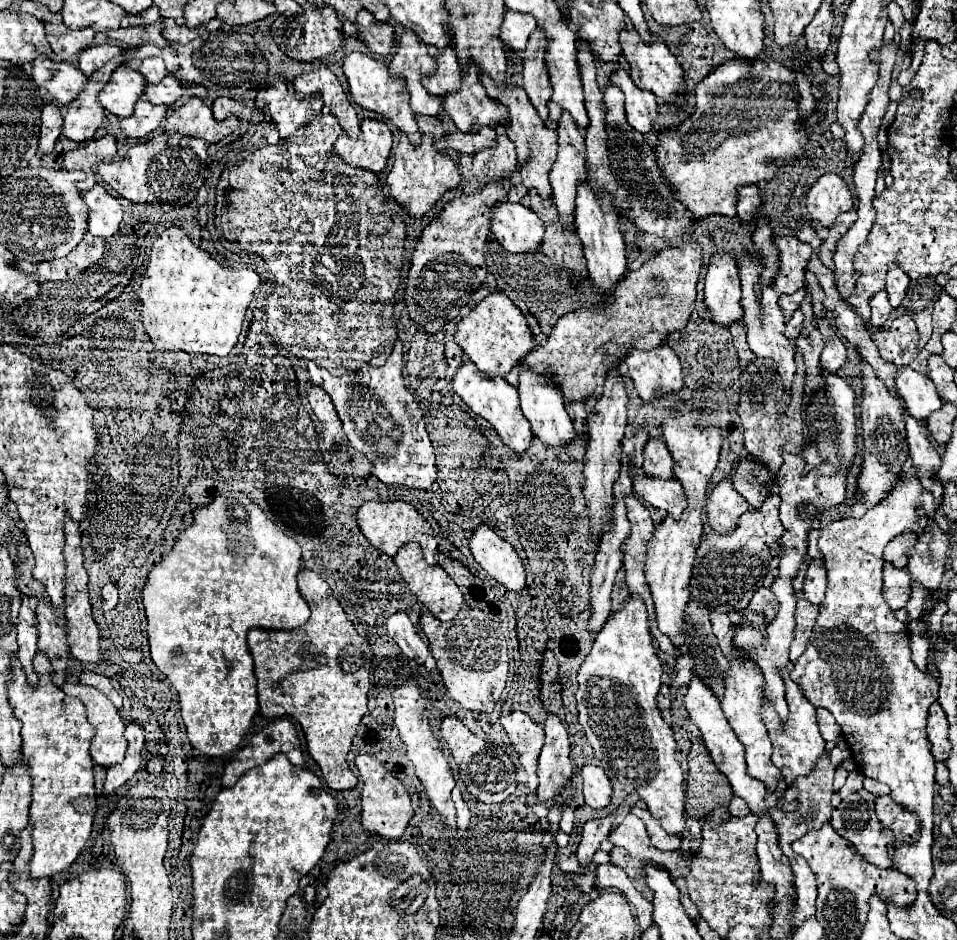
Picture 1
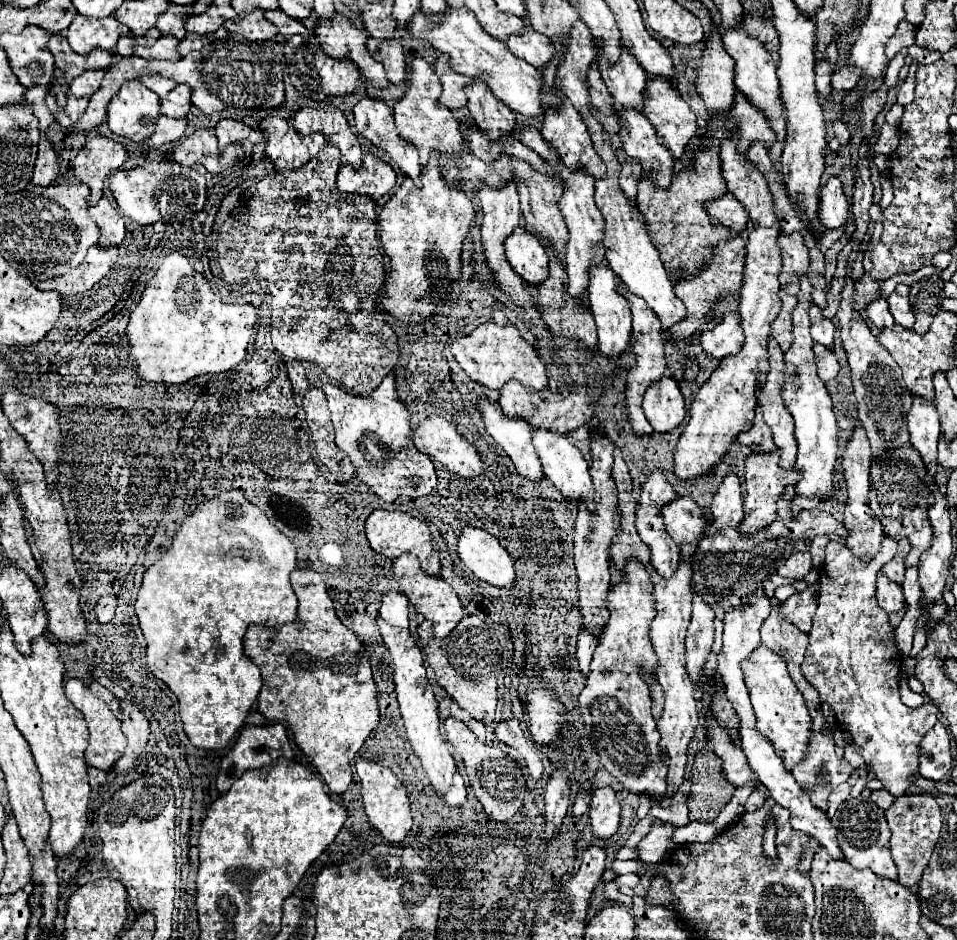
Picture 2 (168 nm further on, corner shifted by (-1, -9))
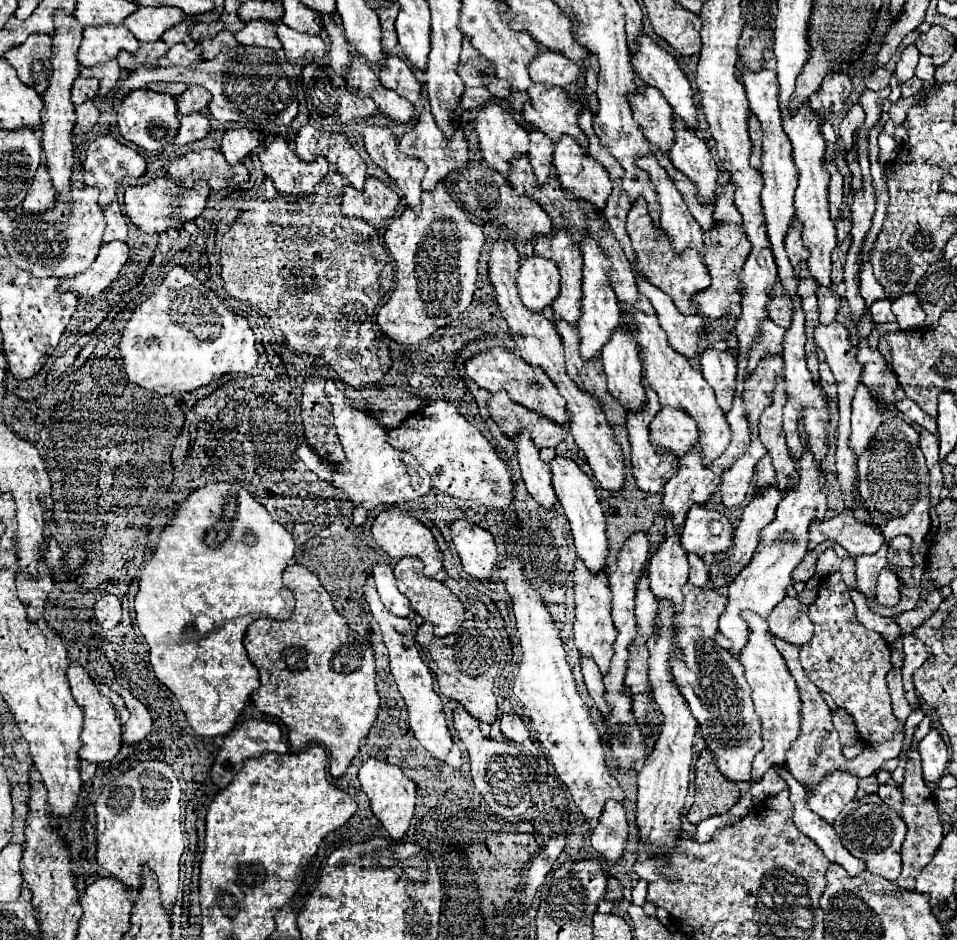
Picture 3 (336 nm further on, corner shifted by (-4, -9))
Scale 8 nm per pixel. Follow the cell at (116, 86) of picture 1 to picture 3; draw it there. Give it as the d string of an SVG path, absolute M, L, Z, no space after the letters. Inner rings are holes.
M134 89L130 91L122 103L116 107L118 111L118 133L146 149L146 151L156 151L156 149L162 149L166 147L168 143L172 143L172 137L176 135L176 129L178 129L178 117L176 117L176 101L172 95L168 93L156 93L156 91L150 91L150 89Z

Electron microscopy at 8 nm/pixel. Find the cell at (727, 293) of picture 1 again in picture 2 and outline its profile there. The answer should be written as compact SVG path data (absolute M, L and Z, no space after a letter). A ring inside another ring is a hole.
M727 313L727 317L717 323L711 331L705 331L701 335L701 347L703 351L721 361L723 357L737 355L743 345L743 331L741 331L741 317L739 313Z

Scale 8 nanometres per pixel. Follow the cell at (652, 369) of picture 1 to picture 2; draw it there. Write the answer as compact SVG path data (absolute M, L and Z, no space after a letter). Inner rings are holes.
M661 377L655 381L643 397L643 411L657 433L673 431L687 415L677 381L673 377Z

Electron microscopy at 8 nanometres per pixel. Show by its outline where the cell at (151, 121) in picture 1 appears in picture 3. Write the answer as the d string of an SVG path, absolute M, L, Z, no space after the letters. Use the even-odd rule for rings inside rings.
M192 113L180 119L180 127L176 131L176 145L186 145L196 139L206 137L210 131L210 119L202 113Z

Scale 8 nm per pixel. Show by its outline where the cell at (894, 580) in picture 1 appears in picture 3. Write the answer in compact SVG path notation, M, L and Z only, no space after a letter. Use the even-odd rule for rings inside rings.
M884 569L878 575L878 583L876 583L876 599L880 605L886 607L894 607L900 603L900 581L896 577L896 573L892 569Z

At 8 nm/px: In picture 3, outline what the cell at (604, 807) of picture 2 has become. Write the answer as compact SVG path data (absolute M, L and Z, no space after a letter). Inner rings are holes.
M608 799L600 815L600 825L596 825L592 833L592 847L598 853L602 853L606 861L612 865L622 857L626 849L626 839L628 839L628 823L624 807L622 803Z

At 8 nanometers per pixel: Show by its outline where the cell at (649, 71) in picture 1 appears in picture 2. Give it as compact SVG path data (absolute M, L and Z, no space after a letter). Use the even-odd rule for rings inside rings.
M653 77L653 79L647 81L647 99L645 99L643 115L655 127L655 131L659 135L659 141L673 153L675 159L681 159L689 139L693 139L695 133L697 133L697 121L695 121L695 113L689 109L689 105L681 99L679 91L667 79Z

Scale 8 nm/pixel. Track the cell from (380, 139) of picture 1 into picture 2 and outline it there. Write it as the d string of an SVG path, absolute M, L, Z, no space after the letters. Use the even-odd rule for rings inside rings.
M369 153L365 155L367 157L363 157L363 165L359 171L353 171L353 167L349 165L341 167L337 175L337 189L339 193L367 195L373 201L377 201L393 189L397 177L387 163L375 157L369 157Z

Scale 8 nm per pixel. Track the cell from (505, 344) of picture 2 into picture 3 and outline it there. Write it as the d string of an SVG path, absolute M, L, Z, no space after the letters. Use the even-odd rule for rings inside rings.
M492 347L484 353L478 353L470 359L466 359L464 363L466 367L466 375L478 385L484 387L488 391L508 391L512 401L528 407L528 409L536 409L540 415L562 423L568 423L568 415L566 415L566 401L564 397L560 397L556 385L552 385L552 379L544 373L544 369L536 369L532 365L528 365L524 359L518 359L514 355L514 351L504 349L504 347Z

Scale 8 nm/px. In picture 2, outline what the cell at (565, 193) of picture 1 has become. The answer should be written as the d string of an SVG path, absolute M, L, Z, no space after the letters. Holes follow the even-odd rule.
M581 169L573 171L571 177L565 181L565 191L559 199L559 209L565 217L567 229L569 229L569 243L567 243L567 257L565 257L565 269L569 275L569 295L573 295L577 301L585 303L587 287L589 287L589 271L595 265L607 265L605 261L605 245L603 245L603 235L605 235L605 221L593 201L593 177L585 175Z

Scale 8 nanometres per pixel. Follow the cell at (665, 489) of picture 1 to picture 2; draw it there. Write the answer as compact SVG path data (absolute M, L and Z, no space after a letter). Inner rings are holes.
M677 497L663 509L665 529L677 545L697 543L707 529L707 519L701 507L689 497Z

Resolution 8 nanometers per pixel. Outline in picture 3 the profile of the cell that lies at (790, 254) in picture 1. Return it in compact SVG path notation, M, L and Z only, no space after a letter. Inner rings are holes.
M794 221L794 225L788 229L786 239L784 239L784 245L786 245L786 251L788 251L790 263L792 263L792 267L794 267L794 275L796 275L796 279L798 279L798 273L800 273L798 263L808 259L808 249L806 249L804 243L802 243L802 229L800 229L800 223Z

